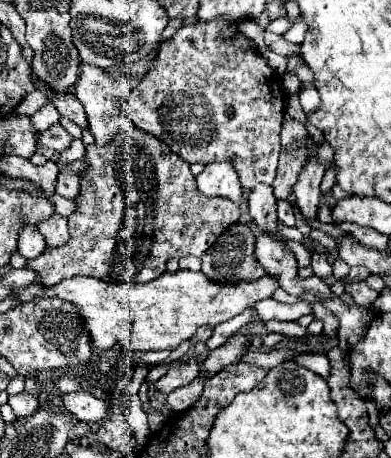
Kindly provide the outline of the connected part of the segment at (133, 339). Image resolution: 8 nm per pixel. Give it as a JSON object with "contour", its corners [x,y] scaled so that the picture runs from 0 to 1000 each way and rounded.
{"contour":[[[455,587],[445,596],[419,592],[394,614],[348,622],[271,618],[240,605],[184,605],[123,631],[82,618],[46,635],[46,648],[56,662],[72,662],[92,648],[143,644],[153,653],[194,662],[220,701],[235,749],[251,762],[286,762],[302,749],[322,766],[445,766],[465,745],[496,740],[512,714],[547,718],[552,710],[624,679],[645,679],[645,692],[655,692],[650,666],[680,648],[696,648],[711,627],[716,618],[701,600],[675,600],[655,614],[558,618],[537,614],[517,592]]]}

